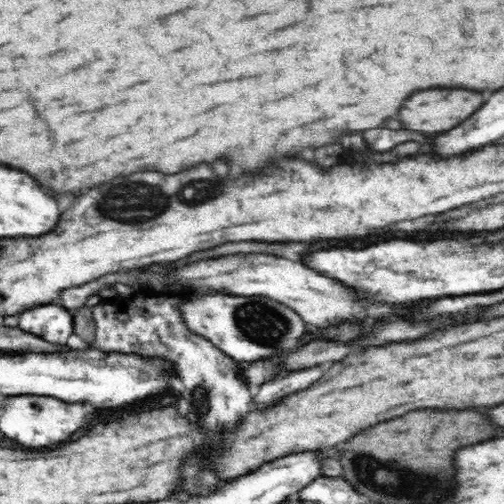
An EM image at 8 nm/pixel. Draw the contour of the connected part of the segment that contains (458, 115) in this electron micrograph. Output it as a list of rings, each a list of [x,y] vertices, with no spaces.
[[[424,90],[418,94],[412,94],[406,100],[406,106],[402,106],[398,118],[402,120],[402,124],[408,130],[420,130],[420,132],[446,132],[452,130],[458,122],[466,120],[468,116],[472,116],[480,106],[484,104],[484,98],[480,92],[472,92],[472,90]]]

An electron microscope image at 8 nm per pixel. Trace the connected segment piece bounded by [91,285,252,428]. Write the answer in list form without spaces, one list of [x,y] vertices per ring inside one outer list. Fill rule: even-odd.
[[[166,285],[160,292],[164,292],[164,294],[154,296],[154,298],[142,298],[142,300],[118,298],[117,300],[122,300],[122,302],[111,300],[111,303],[92,307],[96,324],[96,336],[92,346],[107,353],[158,358],[164,364],[170,362],[174,366],[178,378],[182,378],[182,384],[184,384],[182,398],[186,400],[188,406],[182,410],[182,414],[192,416],[194,422],[202,428],[232,426],[238,418],[242,418],[242,414],[246,414],[246,410],[252,402],[246,380],[240,374],[242,364],[238,364],[222,350],[218,350],[210,339],[190,331],[180,313],[180,306],[184,302],[184,298],[192,300],[198,296],[222,294],[222,292],[214,292],[206,287],[192,289],[184,287],[184,285]],[[115,303],[121,303],[126,308],[116,314]],[[190,384],[194,384],[192,392],[190,392]]]

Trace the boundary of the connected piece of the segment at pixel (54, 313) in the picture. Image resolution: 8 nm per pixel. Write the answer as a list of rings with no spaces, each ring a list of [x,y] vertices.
[[[56,304],[34,306],[18,316],[18,326],[24,332],[36,334],[48,342],[66,344],[72,334],[72,316],[66,308]]]

